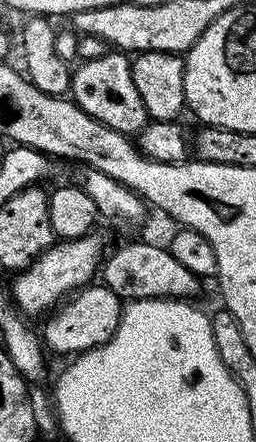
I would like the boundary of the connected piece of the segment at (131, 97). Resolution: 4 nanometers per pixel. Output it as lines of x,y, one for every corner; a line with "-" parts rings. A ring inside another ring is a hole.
109,52
98,60
84,60
75,67
70,87
70,97
77,102
94,120
106,124
111,130
129,136
139,135
148,125
150,119
146,112
146,104
142,104
142,96
138,96
138,88
134,84
132,63
124,52

